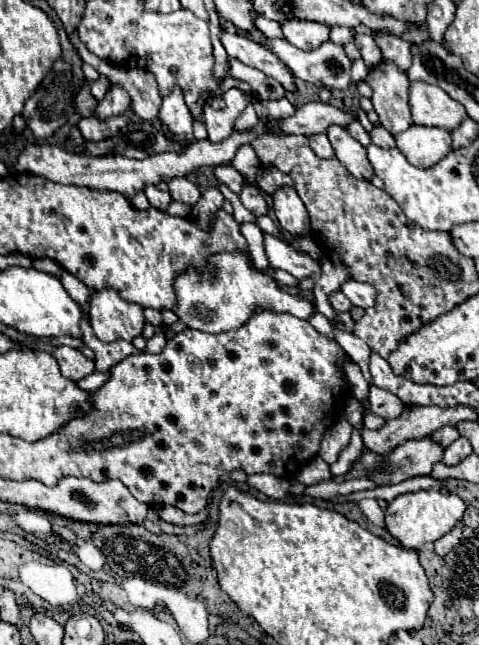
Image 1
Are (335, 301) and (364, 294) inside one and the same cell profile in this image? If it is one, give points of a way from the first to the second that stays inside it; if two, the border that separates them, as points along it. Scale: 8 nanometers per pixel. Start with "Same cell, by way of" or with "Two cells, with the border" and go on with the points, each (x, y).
Two cells, with the border (340, 290), (350, 300), (350, 303), (352, 303), (353, 308)

